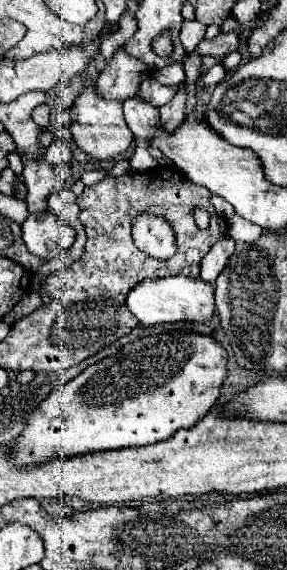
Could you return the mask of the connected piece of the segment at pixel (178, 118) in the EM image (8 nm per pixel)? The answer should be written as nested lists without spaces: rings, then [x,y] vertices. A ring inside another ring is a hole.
[[[183,85],[175,97],[171,99],[171,103],[163,105],[159,111],[161,111],[161,125],[167,129],[167,131],[173,131],[181,125],[181,121],[185,119],[185,103],[187,103],[187,85]]]

